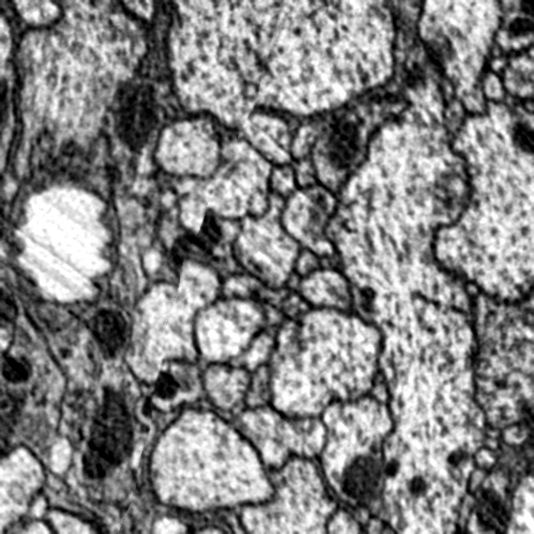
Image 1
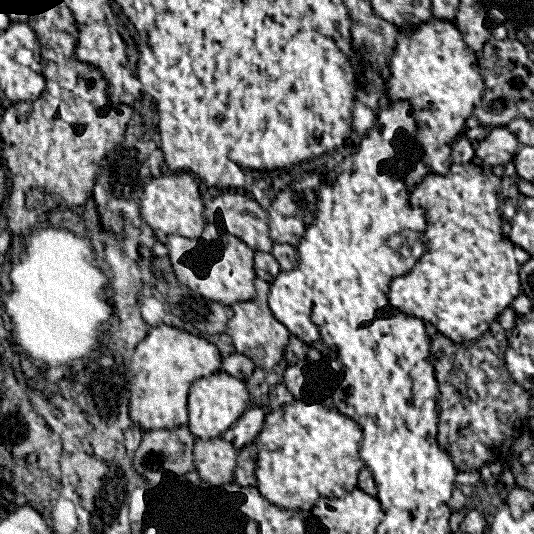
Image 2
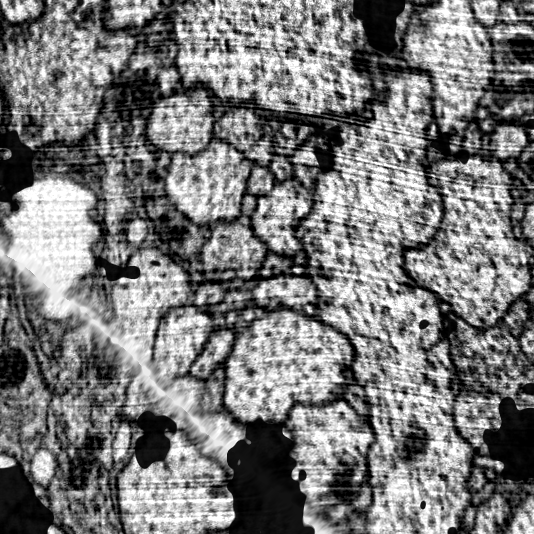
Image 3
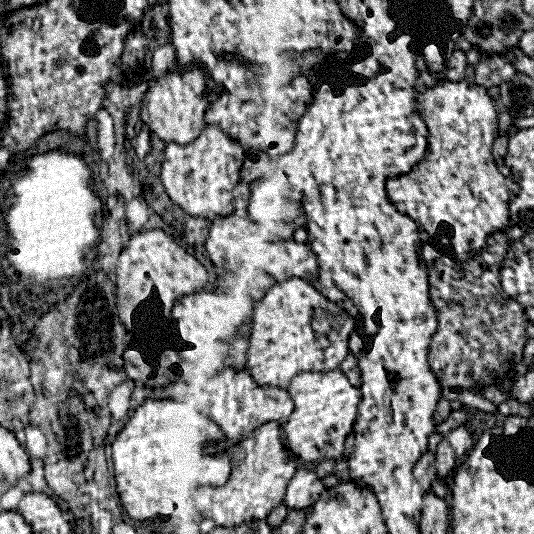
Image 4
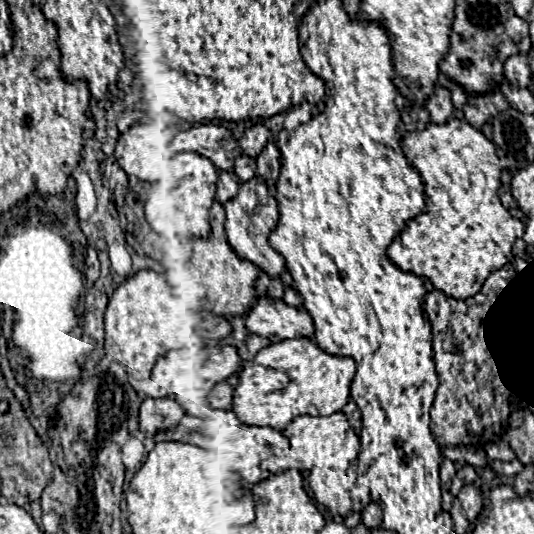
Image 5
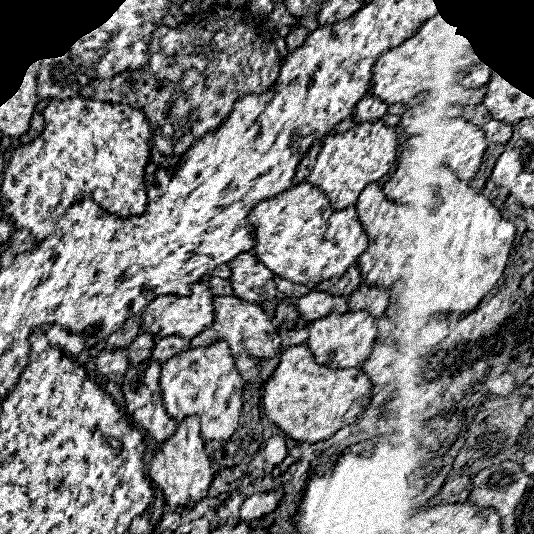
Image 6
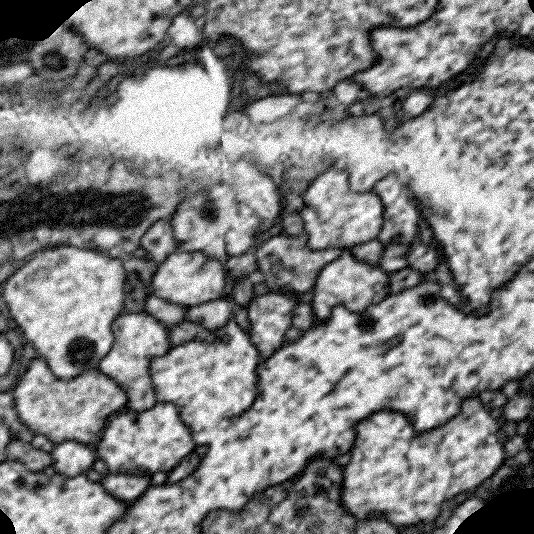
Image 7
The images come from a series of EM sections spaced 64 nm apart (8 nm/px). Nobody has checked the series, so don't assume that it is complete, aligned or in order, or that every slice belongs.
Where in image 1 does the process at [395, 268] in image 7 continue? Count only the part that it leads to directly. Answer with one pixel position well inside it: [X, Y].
[305, 174]

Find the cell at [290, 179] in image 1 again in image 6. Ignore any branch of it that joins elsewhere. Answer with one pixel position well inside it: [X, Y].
[166, 347]

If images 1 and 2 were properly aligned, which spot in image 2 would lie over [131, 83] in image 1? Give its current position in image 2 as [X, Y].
[115, 142]

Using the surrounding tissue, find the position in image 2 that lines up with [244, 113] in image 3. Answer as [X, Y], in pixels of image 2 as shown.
[234, 194]

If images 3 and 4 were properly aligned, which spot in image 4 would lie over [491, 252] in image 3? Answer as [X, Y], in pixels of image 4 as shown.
[471, 185]

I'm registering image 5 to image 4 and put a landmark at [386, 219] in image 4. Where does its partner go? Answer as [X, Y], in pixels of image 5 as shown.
[393, 290]

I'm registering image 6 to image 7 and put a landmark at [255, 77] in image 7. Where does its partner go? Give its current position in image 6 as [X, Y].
[284, 531]

